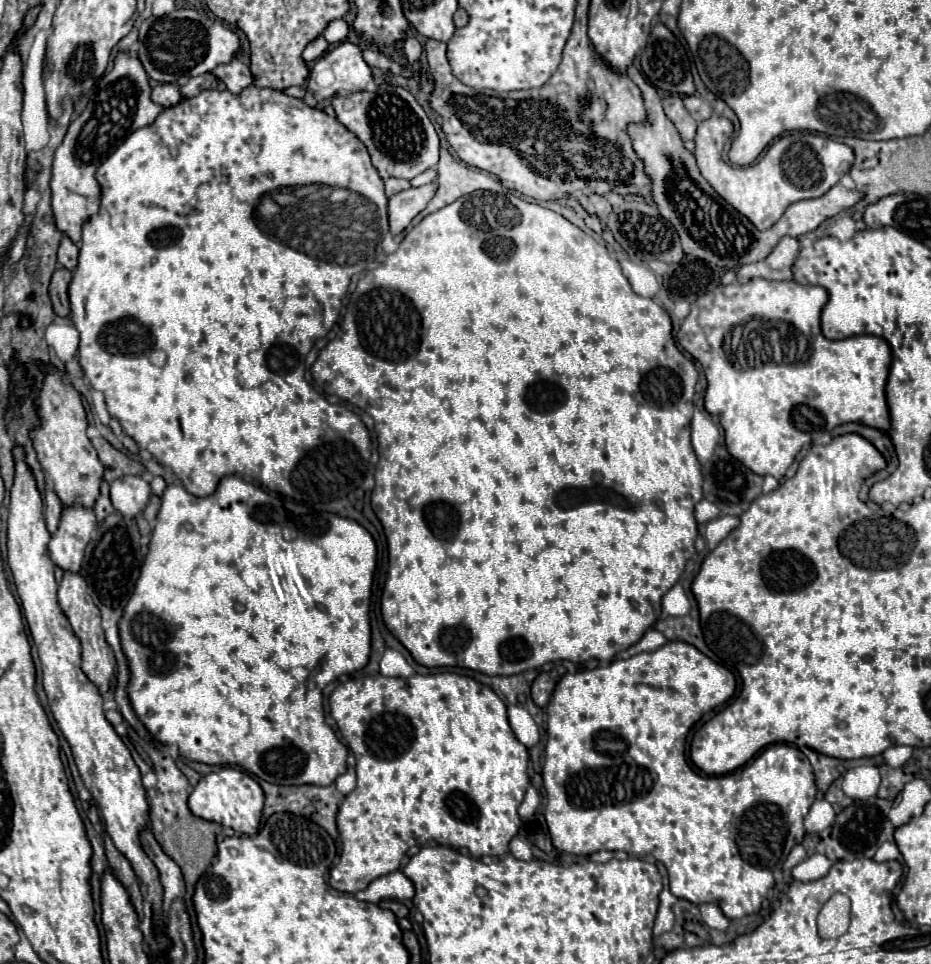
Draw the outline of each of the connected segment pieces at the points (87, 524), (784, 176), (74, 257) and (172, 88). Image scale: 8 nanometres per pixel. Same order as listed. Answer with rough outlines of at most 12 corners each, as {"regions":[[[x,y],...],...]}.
{"regions":[[[64,505],[48,545],[54,565],[80,571],[96,515]],[[732,123],[698,125],[702,177],[760,231],[788,205],[824,195],[848,145],[786,133],[759,162],[722,159]],[[62,235],[58,263],[74,269],[78,263],[78,247]],[[156,85],[152,101],[162,107],[172,107],[180,99],[176,85]]]}

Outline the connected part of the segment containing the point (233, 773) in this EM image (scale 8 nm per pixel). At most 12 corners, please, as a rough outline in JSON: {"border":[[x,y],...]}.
{"border":[[222,767],[198,781],[188,807],[200,819],[256,835],[264,793]]}

